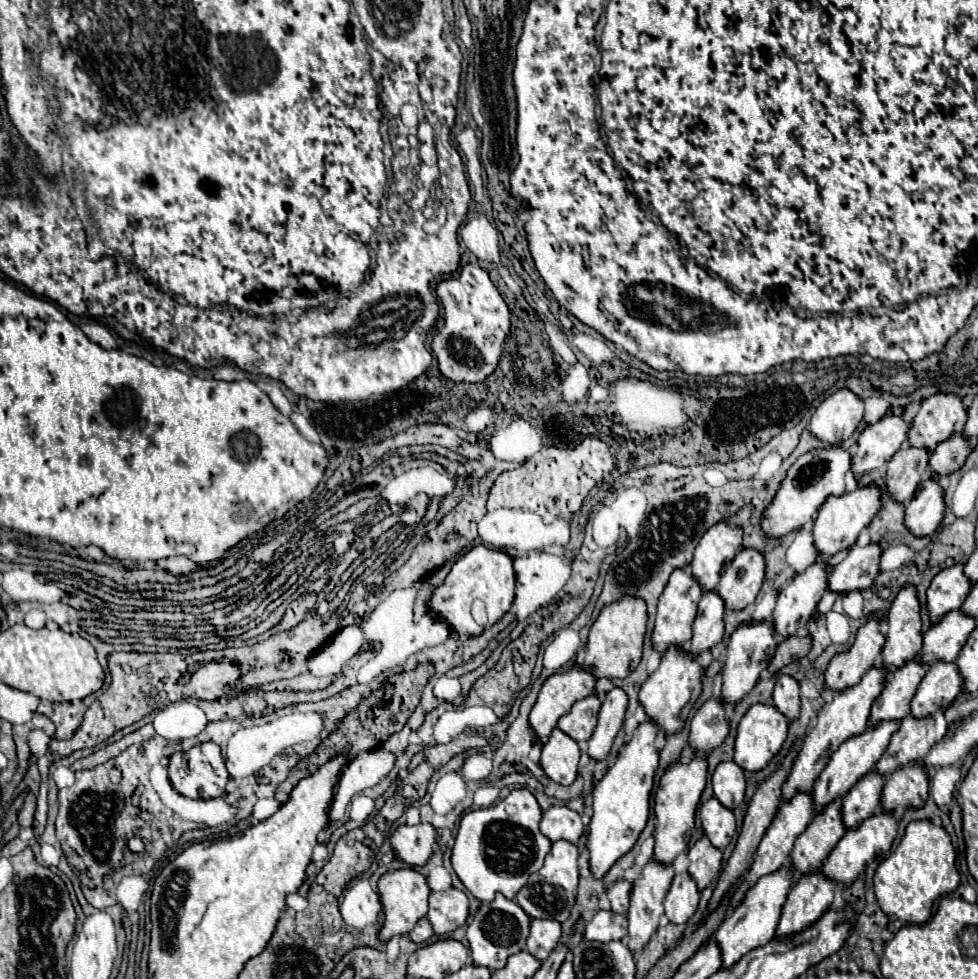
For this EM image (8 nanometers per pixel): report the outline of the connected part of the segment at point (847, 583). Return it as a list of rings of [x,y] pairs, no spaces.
[[[870,542],[868,546],[852,546],[848,556],[830,572],[830,590],[850,592],[870,588],[880,574],[880,558],[882,548],[876,542]]]

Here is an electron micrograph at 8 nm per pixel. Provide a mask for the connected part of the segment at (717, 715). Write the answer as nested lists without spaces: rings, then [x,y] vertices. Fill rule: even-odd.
[[[712,696],[696,710],[692,718],[690,744],[694,752],[706,756],[724,742],[728,732],[730,732],[730,722],[726,718],[724,700],[720,700],[720,696]]]

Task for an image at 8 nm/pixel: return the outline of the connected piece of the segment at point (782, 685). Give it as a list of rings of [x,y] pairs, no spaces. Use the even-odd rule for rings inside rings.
[[[778,674],[774,686],[774,706],[788,718],[798,718],[800,712],[800,684],[792,676]]]

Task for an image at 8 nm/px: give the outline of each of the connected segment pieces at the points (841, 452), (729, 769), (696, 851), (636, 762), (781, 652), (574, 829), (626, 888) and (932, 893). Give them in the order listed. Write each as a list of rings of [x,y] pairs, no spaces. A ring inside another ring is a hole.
[[[840,446],[814,448],[802,454],[792,464],[776,498],[766,508],[762,518],[762,530],[768,536],[784,536],[796,528],[802,528],[806,522],[810,522],[816,516],[816,510],[822,506],[826,496],[844,494],[844,476],[850,468],[852,468],[852,454],[848,448],[840,448]]]
[[[720,762],[712,774],[714,796],[730,810],[744,800],[746,778],[744,770],[736,762]]]
[[[702,836],[688,850],[688,858],[690,858],[688,872],[696,880],[700,890],[704,890],[714,878],[718,878],[722,868],[722,852],[718,848],[712,848],[712,842],[706,836]]]
[[[648,718],[638,724],[630,742],[624,744],[616,762],[608,768],[604,778],[592,792],[592,820],[590,820],[590,870],[596,878],[602,878],[610,866],[624,856],[638,840],[650,814],[650,790],[654,786],[654,774],[658,768],[658,750],[654,746],[658,734],[656,720]]]
[[[788,636],[788,640],[780,642],[780,646],[776,648],[776,654],[774,658],[770,660],[770,666],[768,670],[774,674],[778,672],[782,666],[798,660],[798,658],[804,658],[812,648],[812,638],[810,636],[804,636],[804,638],[798,638],[798,636]]]
[[[560,804],[560,806],[550,806],[544,812],[540,830],[552,842],[556,842],[556,840],[578,842],[582,836],[584,824],[582,824],[582,816],[578,812],[570,810],[566,804]]]
[[[618,880],[606,888],[608,900],[612,904],[612,912],[626,914],[628,912],[628,900],[630,900],[630,890],[632,886],[626,880]]]
[[[930,820],[910,822],[896,850],[878,864],[874,874],[874,892],[882,912],[894,914],[904,924],[924,924],[932,916],[934,902],[954,892],[960,882],[954,860],[956,852],[942,826],[934,826]]]

